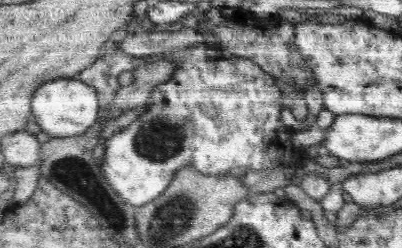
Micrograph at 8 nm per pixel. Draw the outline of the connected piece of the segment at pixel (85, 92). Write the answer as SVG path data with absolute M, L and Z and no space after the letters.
M52 80L44 84L32 98L32 114L42 131L52 138L84 134L99 120L100 110L95 88L78 80Z

